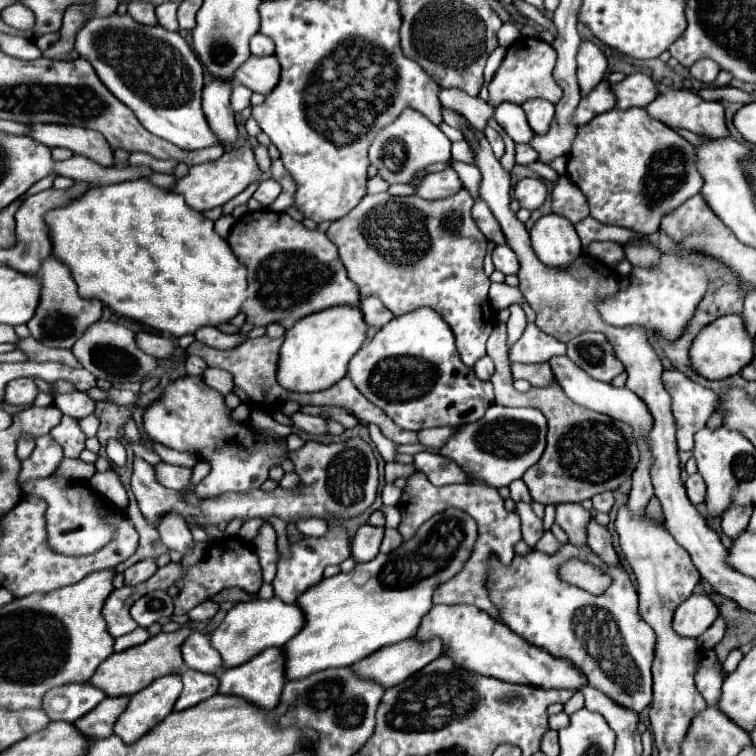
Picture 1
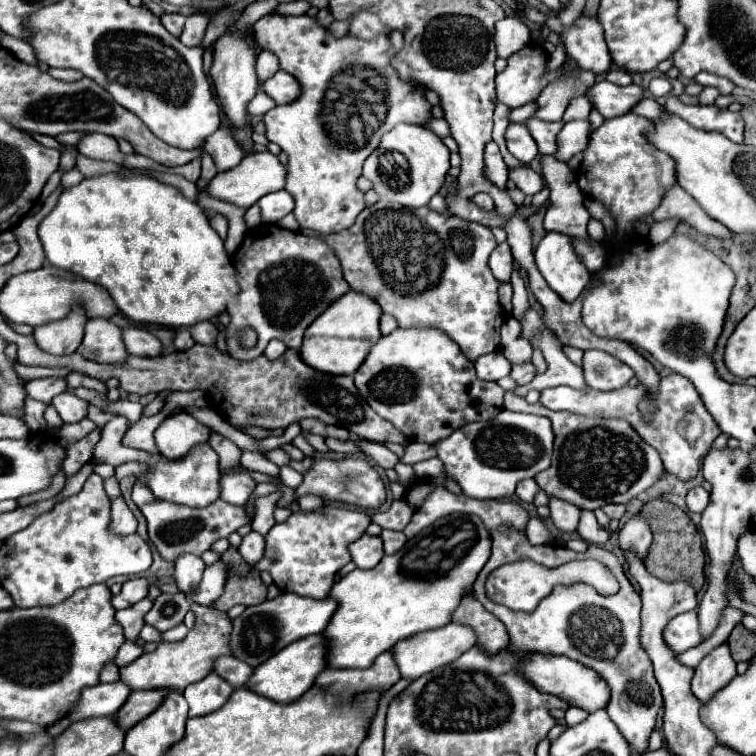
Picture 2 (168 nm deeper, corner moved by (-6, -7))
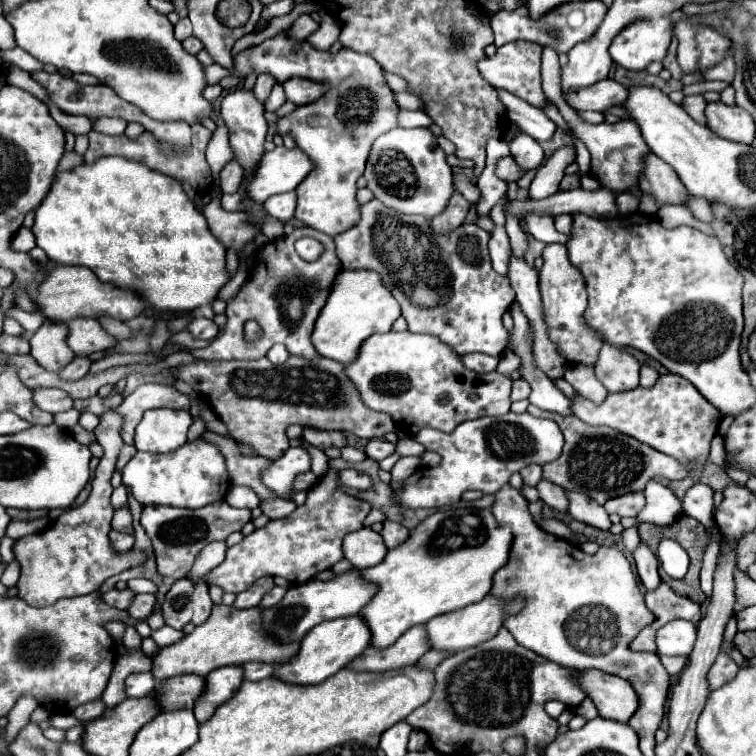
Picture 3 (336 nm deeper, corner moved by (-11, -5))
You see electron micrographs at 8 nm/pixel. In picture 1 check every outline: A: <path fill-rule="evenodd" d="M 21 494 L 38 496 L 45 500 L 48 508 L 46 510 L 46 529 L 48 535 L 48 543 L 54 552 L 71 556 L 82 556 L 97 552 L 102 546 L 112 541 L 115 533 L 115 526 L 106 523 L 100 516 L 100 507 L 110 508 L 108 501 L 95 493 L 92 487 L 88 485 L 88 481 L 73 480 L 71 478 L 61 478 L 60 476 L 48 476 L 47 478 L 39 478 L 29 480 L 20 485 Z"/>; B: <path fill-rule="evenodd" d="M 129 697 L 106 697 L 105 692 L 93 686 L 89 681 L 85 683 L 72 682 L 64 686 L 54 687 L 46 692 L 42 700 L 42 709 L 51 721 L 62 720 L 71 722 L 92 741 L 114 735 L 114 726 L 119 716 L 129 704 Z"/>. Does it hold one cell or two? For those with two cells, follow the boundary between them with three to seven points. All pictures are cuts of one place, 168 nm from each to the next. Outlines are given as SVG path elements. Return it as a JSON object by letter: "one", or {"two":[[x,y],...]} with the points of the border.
{"A":"one","B":{"two":[[106,697],[101,699],[74,723]]}}

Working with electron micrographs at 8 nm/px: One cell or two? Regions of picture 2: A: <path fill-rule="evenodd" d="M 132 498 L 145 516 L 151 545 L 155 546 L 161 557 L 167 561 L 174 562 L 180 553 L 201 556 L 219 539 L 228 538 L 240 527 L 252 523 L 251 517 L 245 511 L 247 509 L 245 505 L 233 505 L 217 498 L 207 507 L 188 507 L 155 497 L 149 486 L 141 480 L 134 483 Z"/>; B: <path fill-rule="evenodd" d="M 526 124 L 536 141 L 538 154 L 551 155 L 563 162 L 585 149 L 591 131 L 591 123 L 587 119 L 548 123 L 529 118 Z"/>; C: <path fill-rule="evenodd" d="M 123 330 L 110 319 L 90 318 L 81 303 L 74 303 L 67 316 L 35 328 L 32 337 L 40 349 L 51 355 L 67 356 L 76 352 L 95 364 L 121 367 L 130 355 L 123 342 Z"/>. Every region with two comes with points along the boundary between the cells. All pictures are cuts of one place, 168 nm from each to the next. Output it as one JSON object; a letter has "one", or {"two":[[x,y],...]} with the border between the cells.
{"A":"one","B":{"two":[[565,123],[556,135],[557,147],[554,155]]},"C":{"two":[[89,317],[84,327],[82,341],[78,345],[76,352]]}}

